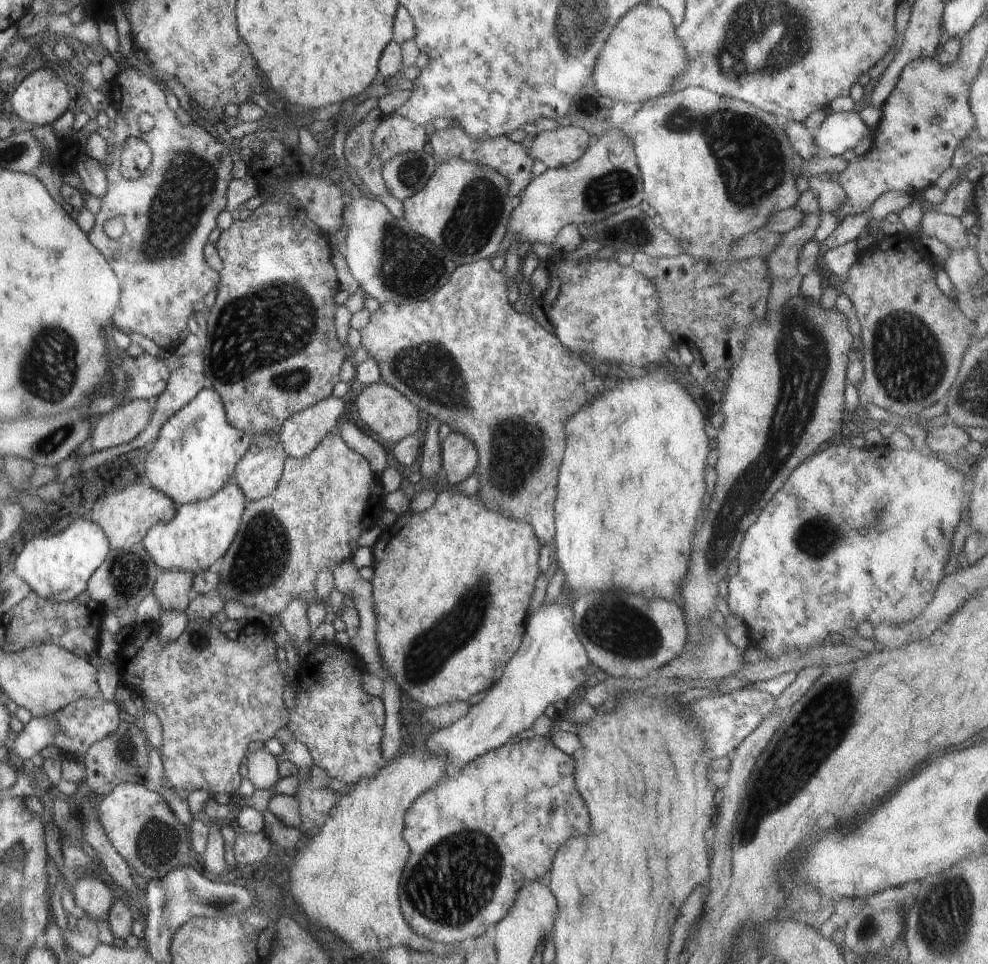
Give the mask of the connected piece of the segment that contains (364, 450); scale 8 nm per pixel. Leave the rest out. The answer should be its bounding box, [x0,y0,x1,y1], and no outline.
[338,421,388,474]

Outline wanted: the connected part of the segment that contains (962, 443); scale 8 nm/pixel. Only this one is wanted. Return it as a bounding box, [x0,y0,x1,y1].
[925,423,970,454]

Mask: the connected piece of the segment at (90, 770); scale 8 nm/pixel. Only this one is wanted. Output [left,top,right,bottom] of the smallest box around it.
[82,722,149,797]

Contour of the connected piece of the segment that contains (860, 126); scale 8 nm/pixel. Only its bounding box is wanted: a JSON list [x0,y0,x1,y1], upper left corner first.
[812,112,872,156]

